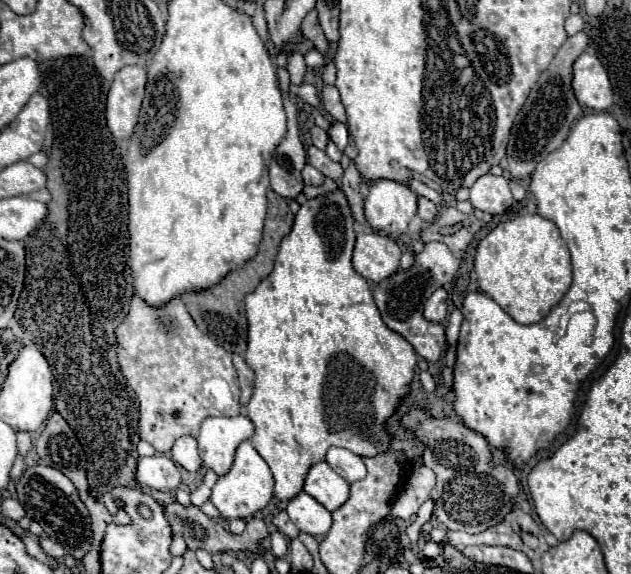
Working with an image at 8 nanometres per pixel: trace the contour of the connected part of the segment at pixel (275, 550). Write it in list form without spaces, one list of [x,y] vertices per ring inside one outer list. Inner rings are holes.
[[[281,531],[271,533],[271,553],[273,553],[275,557],[283,557],[283,555],[287,555],[287,549],[289,549],[287,537],[285,537]]]

